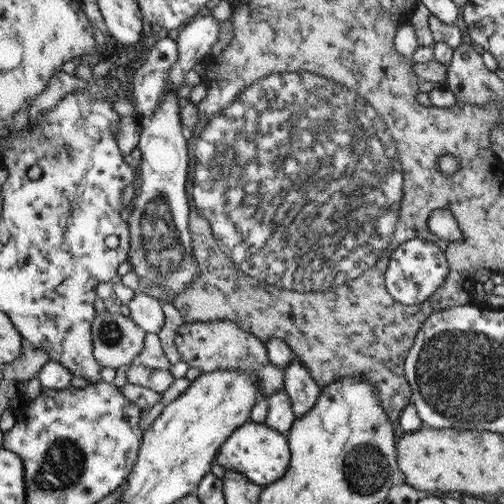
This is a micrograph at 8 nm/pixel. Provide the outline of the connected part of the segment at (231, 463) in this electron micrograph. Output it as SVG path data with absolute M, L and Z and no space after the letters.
M248 422L234 431L223 445L216 460L226 469L234 469L242 473L248 480L261 487L276 483L287 474L291 466L291 448L288 436L276 429L268 428L264 423Z

